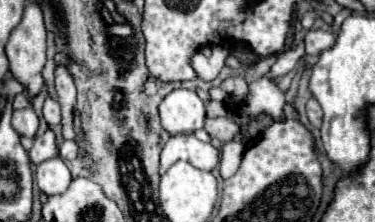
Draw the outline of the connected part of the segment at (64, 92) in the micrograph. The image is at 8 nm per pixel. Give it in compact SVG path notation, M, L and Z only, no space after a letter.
M64 65L56 67L56 91L58 91L58 103L62 107L62 135L64 139L74 139L72 111L76 105L76 87L74 77Z

